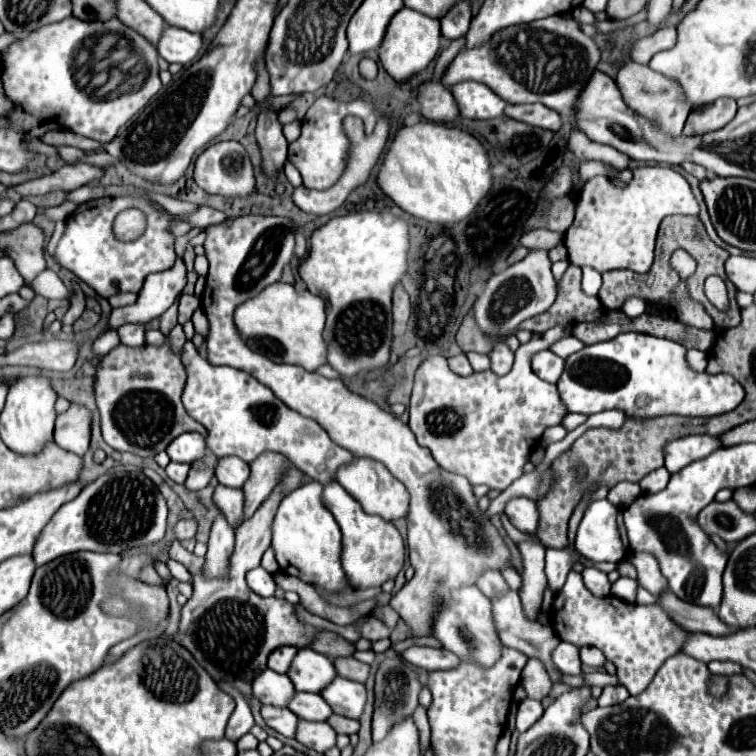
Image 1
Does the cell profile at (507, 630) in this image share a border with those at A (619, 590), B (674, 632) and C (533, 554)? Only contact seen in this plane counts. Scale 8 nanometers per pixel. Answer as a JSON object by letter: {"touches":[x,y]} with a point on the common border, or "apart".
{"A":"apart","B":{"touches":[555,632]},"C":{"touches":[523,610]}}

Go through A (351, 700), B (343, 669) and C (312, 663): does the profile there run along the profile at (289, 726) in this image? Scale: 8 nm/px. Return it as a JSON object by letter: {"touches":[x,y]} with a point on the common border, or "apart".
{"A":"apart","B":"apart","C":"apart"}

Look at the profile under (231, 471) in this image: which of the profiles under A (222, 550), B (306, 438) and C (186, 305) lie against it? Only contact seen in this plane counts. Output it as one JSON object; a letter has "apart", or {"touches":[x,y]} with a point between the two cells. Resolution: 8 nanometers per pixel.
{"A":"apart","B":{"touches":[237,457]},"C":"apart"}

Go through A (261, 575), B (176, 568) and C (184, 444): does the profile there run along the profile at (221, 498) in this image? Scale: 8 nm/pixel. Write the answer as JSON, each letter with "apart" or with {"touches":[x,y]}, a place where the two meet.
{"A":"apart","B":"apart","C":"apart"}

